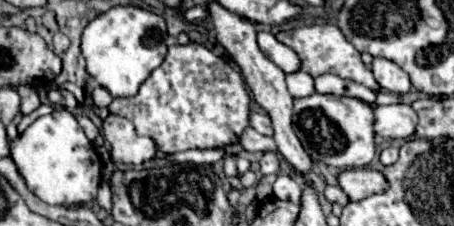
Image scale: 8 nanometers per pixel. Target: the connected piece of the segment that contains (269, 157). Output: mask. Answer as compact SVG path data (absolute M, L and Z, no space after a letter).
M264 152L264 156L260 158L260 172L262 174L278 172L278 156L274 152Z

